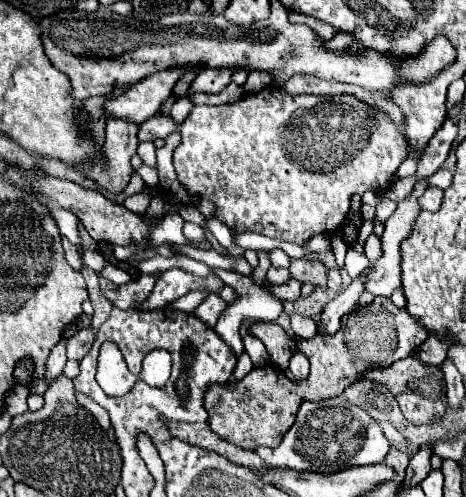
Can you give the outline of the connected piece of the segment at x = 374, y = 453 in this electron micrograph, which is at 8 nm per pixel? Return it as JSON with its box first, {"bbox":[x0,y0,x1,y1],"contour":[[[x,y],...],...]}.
{"bbox":[255,396,389,472],"contour":[[[343,396],[327,400],[301,400],[297,420],[291,430],[285,434],[277,448],[255,448],[255,452],[273,468],[315,468],[315,472],[329,472],[329,468],[349,468],[355,464],[379,464],[389,452],[389,440],[383,436],[383,430],[377,422],[361,424],[361,408],[347,404]]]}

